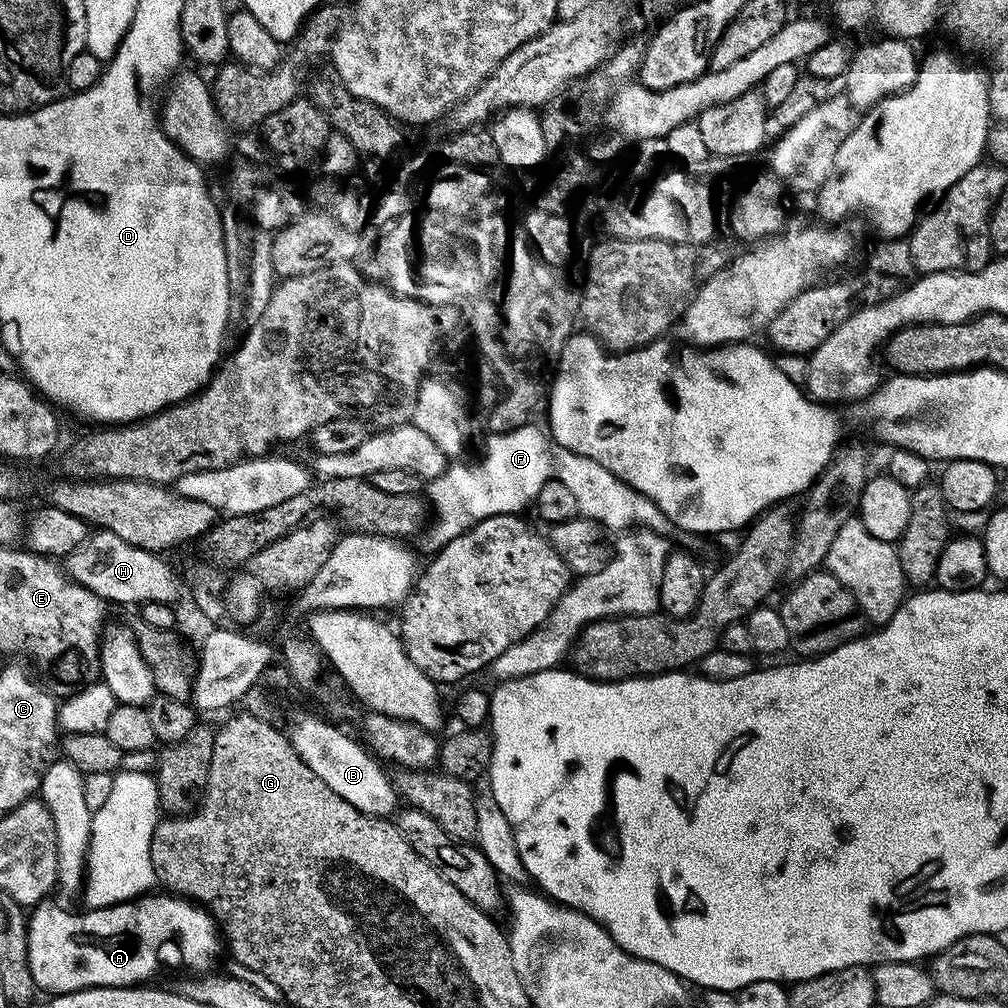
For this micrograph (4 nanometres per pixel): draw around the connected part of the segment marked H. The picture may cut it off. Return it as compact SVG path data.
M96 530L67 556L66 571L73 582L113 605L139 606L146 600L175 605L180 596L180 580L164 559L163 555L122 542L118 534Z

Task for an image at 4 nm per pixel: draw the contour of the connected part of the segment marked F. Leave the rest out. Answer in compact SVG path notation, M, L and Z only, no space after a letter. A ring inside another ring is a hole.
M531 423L501 431L501 436L489 438L488 457L484 464L452 462L437 480L427 481L426 500L431 511L436 511L436 524L429 523L419 533L418 539L428 554L439 552L454 538L486 518L523 513L523 508L535 501L538 490L542 490L544 483L551 479L561 480L570 486L578 498L583 519L598 522L613 533L624 534L629 530L663 533L664 527L669 527L668 517L649 496L643 496L610 470L606 470L606 466L590 458L579 456L565 447L552 448L553 441L549 433L536 427L535 423Z

